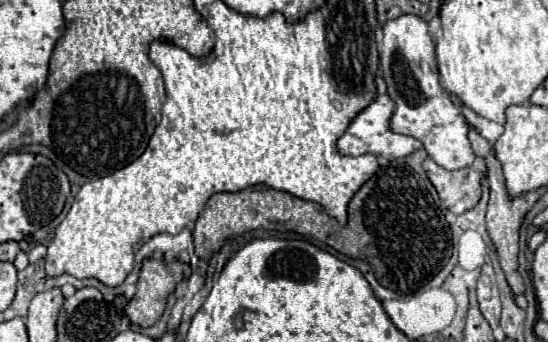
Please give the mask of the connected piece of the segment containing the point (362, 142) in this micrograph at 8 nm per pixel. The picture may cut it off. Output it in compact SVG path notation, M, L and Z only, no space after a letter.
M377 76L377 98L373 104L369 104L347 128L347 132L337 140L337 148L341 154L349 154L349 156L361 156L361 154L375 154L375 156L385 156L389 160L395 158L403 158L419 148L423 148L423 144L419 140L415 140L413 136L403 136L403 134L395 134L389 130L389 118L393 112L395 104L393 100L387 96L385 92L385 80L381 76Z

